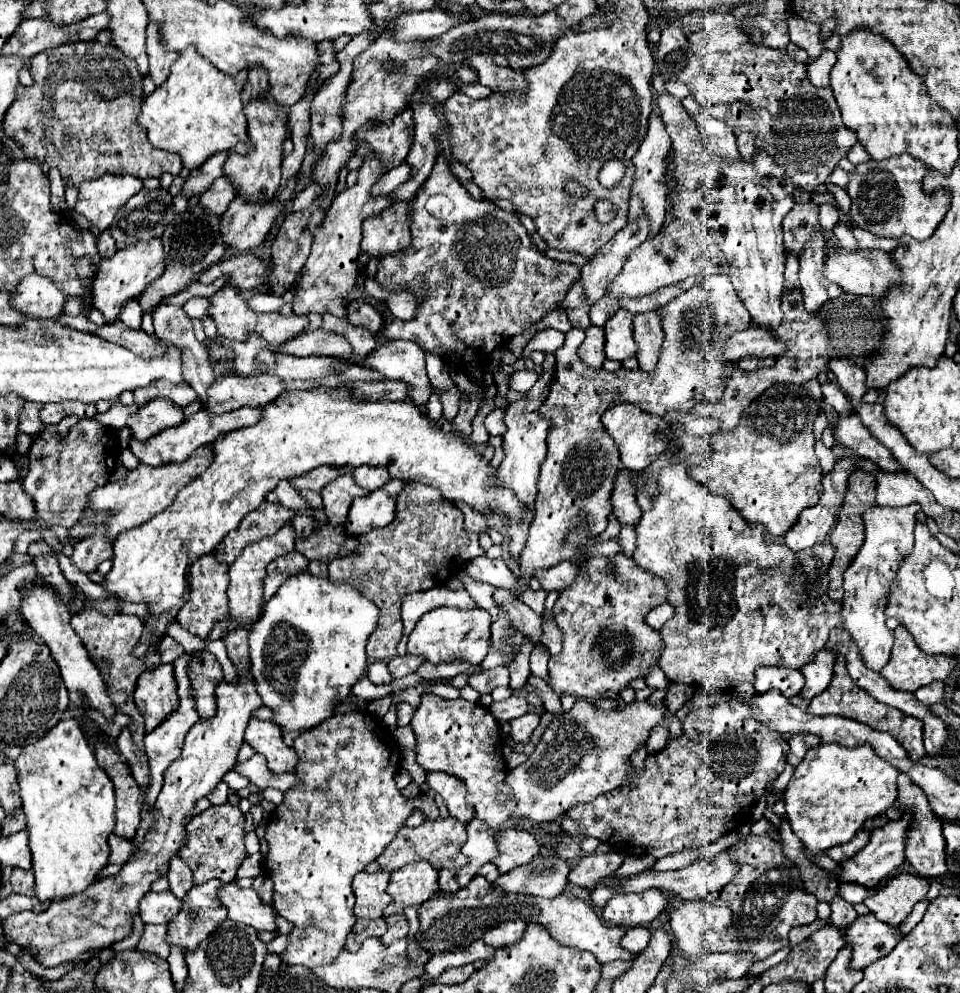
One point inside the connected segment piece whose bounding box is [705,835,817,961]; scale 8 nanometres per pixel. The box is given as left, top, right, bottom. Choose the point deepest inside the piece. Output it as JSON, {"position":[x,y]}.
{"position":[767,899]}

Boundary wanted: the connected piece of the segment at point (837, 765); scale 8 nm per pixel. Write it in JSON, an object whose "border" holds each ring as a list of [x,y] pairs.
{"border":[[[835,743],[811,749],[795,767],[785,789],[785,809],[793,833],[811,853],[851,841],[867,819],[885,815],[897,801],[899,771],[883,761],[869,745],[841,747]]]}

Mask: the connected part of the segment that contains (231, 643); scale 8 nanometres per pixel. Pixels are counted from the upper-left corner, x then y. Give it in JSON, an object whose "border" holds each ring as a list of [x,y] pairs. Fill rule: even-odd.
{"border":[[[237,629],[237,631],[229,631],[223,641],[227,647],[227,653],[231,657],[233,663],[249,663],[249,643],[247,643],[249,631],[247,629]]]}

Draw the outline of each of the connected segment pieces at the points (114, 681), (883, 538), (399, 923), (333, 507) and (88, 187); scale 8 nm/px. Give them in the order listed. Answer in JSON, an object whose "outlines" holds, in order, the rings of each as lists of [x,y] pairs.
{"outlines":[[[[89,607],[89,609],[83,609],[83,611],[75,613],[75,615],[71,617],[71,625],[73,625],[73,629],[77,631],[77,635],[81,637],[83,645],[87,647],[87,651],[89,651],[91,657],[95,657],[95,659],[99,659],[99,657],[109,659],[111,667],[109,667],[109,671],[107,671],[107,675],[105,675],[107,689],[109,689],[109,697],[115,701],[115,705],[117,705],[117,709],[119,709],[121,713],[127,713],[127,715],[131,717],[129,729],[131,729],[131,733],[133,733],[133,741],[135,741],[135,745],[143,751],[145,725],[143,725],[143,717],[141,717],[141,713],[139,713],[139,709],[137,709],[137,705],[135,705],[133,691],[135,691],[135,685],[137,685],[137,677],[139,677],[143,671],[147,671],[147,669],[151,669],[153,665],[159,663],[159,643],[151,645],[151,649],[147,649],[147,653],[143,655],[143,659],[133,655],[133,649],[135,649],[141,633],[143,633],[143,621],[141,621],[137,615],[115,613],[115,615],[111,617],[111,615],[103,615],[103,613],[99,613],[97,609],[91,609],[91,607]]],[[[917,503],[899,509],[887,509],[887,507],[867,509],[863,513],[865,543],[843,575],[843,589],[845,589],[843,609],[841,609],[843,627],[851,633],[851,637],[855,639],[861,651],[863,661],[873,671],[881,671],[891,655],[893,631],[887,629],[885,625],[885,607],[899,565],[903,563],[903,557],[907,557],[913,549],[913,529],[917,523],[915,519],[917,511],[919,511]]],[[[391,915],[385,919],[387,921],[387,933],[381,937],[383,945],[391,945],[395,939],[403,939],[409,933],[409,921],[405,915]]],[[[343,473],[339,475],[335,481],[331,481],[323,491],[321,491],[321,497],[323,497],[323,509],[327,513],[327,519],[329,523],[333,525],[343,525],[347,521],[347,511],[351,507],[351,501],[355,497],[363,497],[367,495],[369,491],[359,487],[355,481],[353,481],[353,475],[351,473]]],[[[99,177],[95,181],[83,181],[79,185],[79,197],[75,211],[85,215],[91,225],[105,231],[121,205],[125,205],[135,193],[143,189],[143,181],[135,177]]]]}

